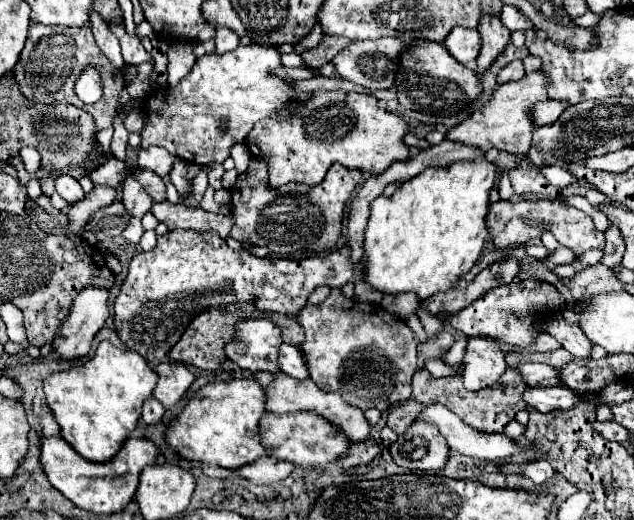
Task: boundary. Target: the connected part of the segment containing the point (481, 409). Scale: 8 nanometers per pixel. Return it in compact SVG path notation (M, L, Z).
M418 369L412 379L412 389L414 389L412 397L406 403L392 407L386 417L386 425L398 435L404 433L404 429L408 429L412 425L412 421L418 417L418 413L422 409L426 409L430 403L440 403L440 405L448 407L466 425L470 425L478 431L486 431L486 433L500 433L504 429L504 425L508 425L516 417L518 411L530 409L530 407L526 407L526 403L522 403L522 391L526 389L526 385L518 379L516 369L506 369L506 373L494 385L484 387L480 391L468 391L464 387L460 375L448 375L442 379L436 379L428 373L428 369Z

